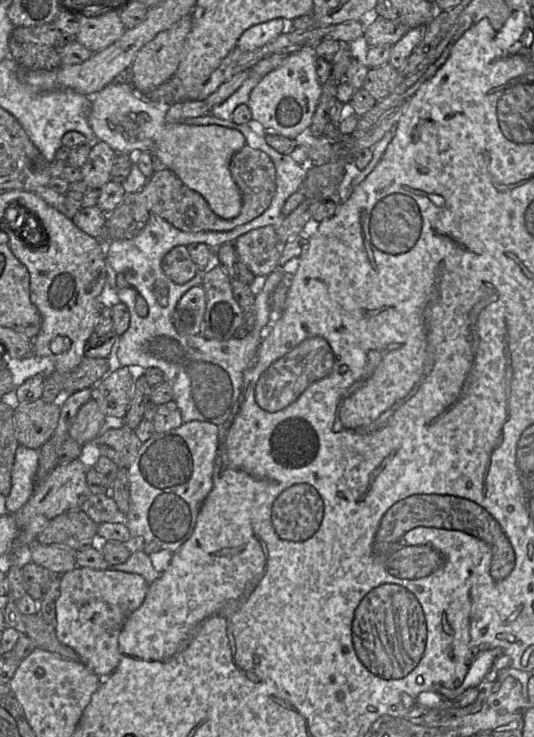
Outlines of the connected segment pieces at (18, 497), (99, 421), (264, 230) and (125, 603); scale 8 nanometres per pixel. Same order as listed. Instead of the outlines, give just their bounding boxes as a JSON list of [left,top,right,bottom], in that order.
[[6,446,39,513],[69,399,107,445],[235,225,284,276],[55,566,149,678]]

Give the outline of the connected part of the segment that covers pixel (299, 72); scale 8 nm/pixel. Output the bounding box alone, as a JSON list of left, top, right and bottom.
[247,47,322,139]

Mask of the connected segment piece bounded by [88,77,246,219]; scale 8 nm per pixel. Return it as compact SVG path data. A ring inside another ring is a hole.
M122 77L112 82L90 98L88 121L99 140L109 144L117 153L148 152L190 189L201 194L216 215L223 219L235 218L242 208L242 195L231 176L229 164L232 156L246 145L243 134L236 129L216 124L187 125L167 122L165 108L169 107L148 101L126 79L127 77Z

